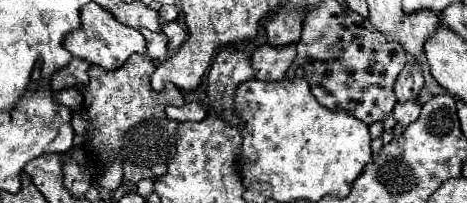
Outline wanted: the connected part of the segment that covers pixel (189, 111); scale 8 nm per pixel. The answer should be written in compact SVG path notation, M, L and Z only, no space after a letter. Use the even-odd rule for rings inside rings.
M190 102L184 104L182 108L176 108L176 106L168 106L166 108L166 116L170 120L178 120L178 122L199 122L206 117L207 109L197 102Z

